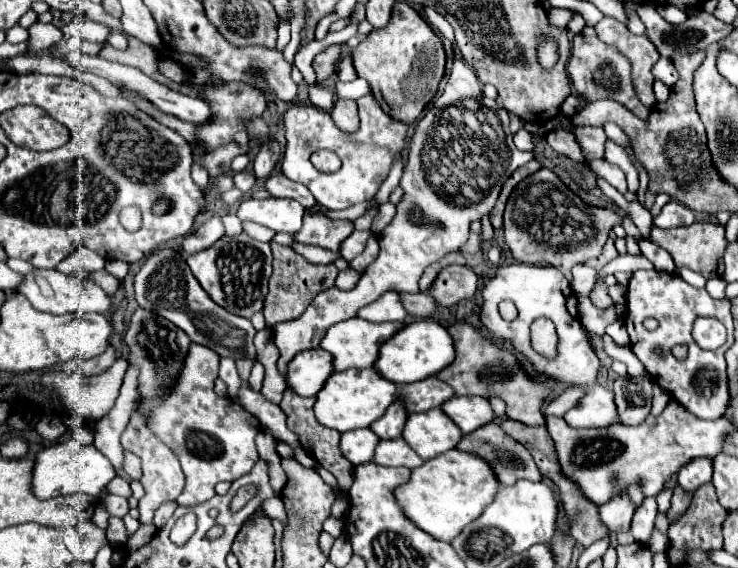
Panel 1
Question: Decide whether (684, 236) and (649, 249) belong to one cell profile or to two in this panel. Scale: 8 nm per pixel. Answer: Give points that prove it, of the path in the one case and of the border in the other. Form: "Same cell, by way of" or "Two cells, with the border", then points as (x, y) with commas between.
Two cells, with the border (649, 239), (670, 253), (674, 263), (676, 263), (676, 273)

